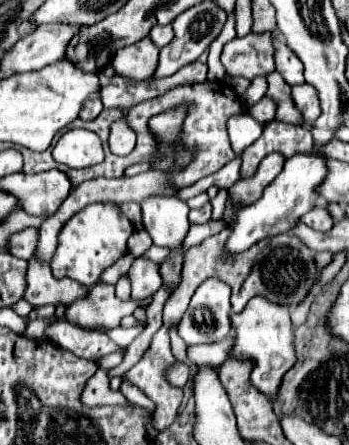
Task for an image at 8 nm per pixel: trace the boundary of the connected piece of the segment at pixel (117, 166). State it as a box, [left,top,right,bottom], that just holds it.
[17,80,244,188]

